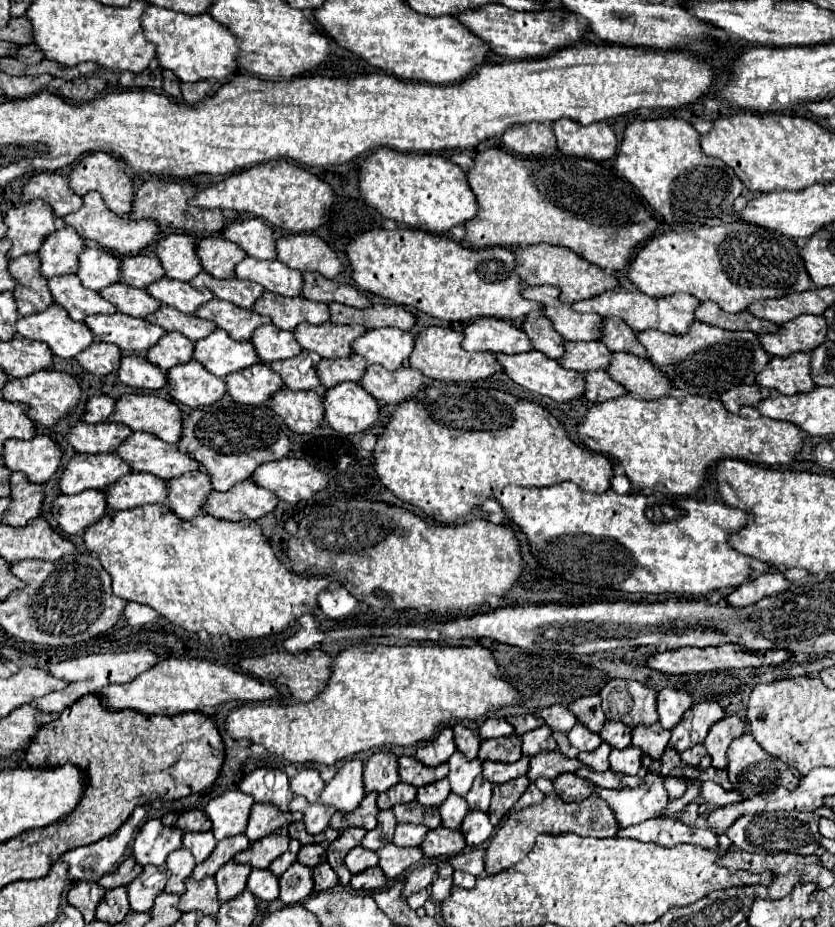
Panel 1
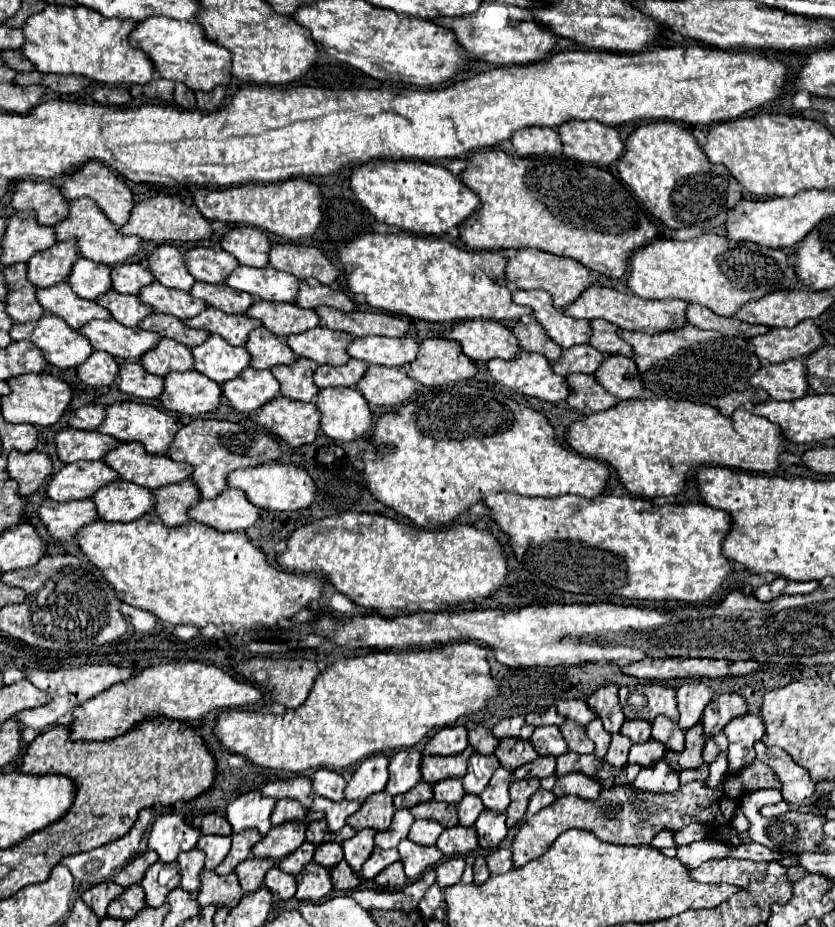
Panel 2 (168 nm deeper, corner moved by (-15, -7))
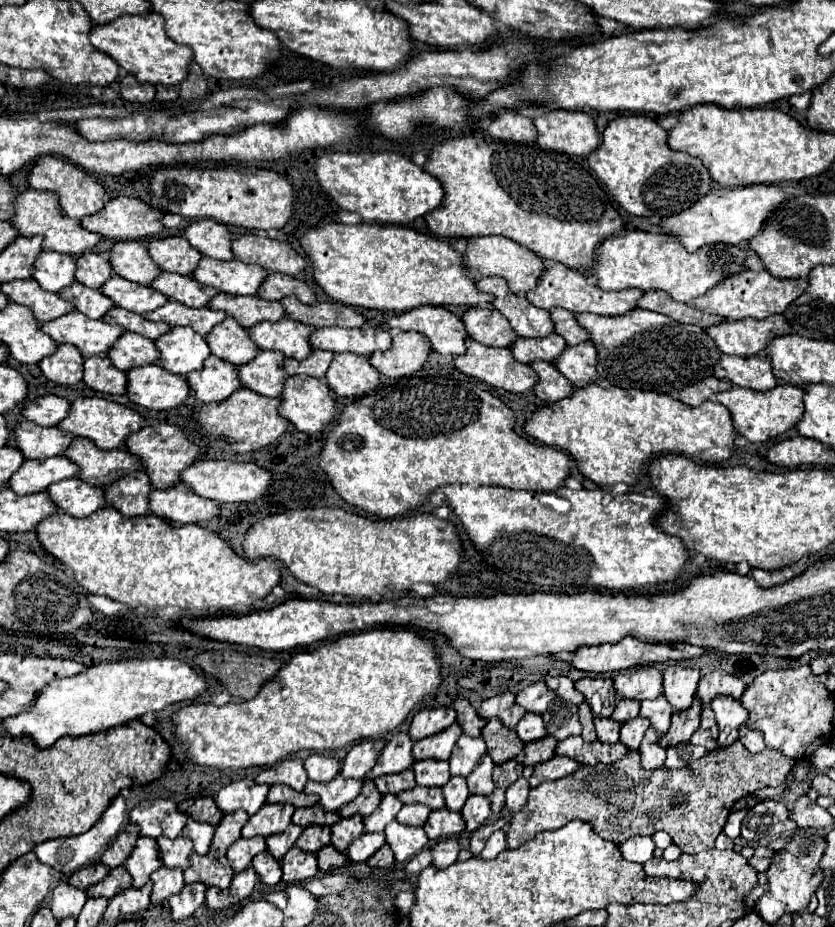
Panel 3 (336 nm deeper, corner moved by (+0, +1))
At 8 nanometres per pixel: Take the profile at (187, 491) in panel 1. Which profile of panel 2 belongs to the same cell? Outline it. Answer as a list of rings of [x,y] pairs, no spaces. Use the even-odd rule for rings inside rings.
[[[182,480],[176,484],[162,486],[158,490],[152,490],[154,494],[154,512],[158,518],[168,526],[180,526],[186,524],[188,508],[192,508],[194,502],[198,502],[198,488],[190,480]]]

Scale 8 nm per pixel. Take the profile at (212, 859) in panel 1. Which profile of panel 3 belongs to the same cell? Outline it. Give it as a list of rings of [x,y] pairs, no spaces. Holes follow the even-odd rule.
[[[243,810],[225,814],[221,824],[215,830],[215,838],[213,838],[213,844],[211,844],[211,850],[209,850],[209,858],[225,856],[227,848],[241,836],[241,830],[247,824],[247,820],[249,820],[249,816]]]

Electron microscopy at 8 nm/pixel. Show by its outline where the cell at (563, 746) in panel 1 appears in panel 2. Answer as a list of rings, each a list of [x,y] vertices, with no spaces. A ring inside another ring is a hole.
[[[566,720],[560,726],[560,732],[562,732],[562,736],[568,742],[568,748],[572,752],[578,752],[578,754],[592,754],[594,752],[594,744],[588,738],[586,728],[580,726],[576,720]]]

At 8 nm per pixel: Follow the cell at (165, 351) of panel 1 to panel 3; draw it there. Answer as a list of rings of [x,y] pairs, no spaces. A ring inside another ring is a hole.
[[[125,332],[109,350],[111,362],[119,370],[129,370],[135,366],[147,366],[157,362],[157,346],[155,340],[149,340],[145,336],[137,336],[135,332]]]

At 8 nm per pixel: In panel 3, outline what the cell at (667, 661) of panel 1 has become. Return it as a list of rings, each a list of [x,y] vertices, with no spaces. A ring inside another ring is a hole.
[[[625,636],[617,644],[579,648],[571,664],[587,672],[615,672],[615,670],[649,666],[649,664],[669,662],[669,660],[677,662],[681,658],[685,658],[685,654],[669,644],[645,644],[639,642],[637,638]]]

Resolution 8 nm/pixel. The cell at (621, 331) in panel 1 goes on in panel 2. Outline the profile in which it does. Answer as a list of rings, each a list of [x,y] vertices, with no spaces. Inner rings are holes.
[[[590,320],[590,328],[592,328],[592,336],[588,344],[592,348],[596,348],[602,354],[606,352],[606,354],[632,356],[632,348],[628,348],[628,344],[620,340],[618,328],[614,324],[608,324],[606,320]]]

